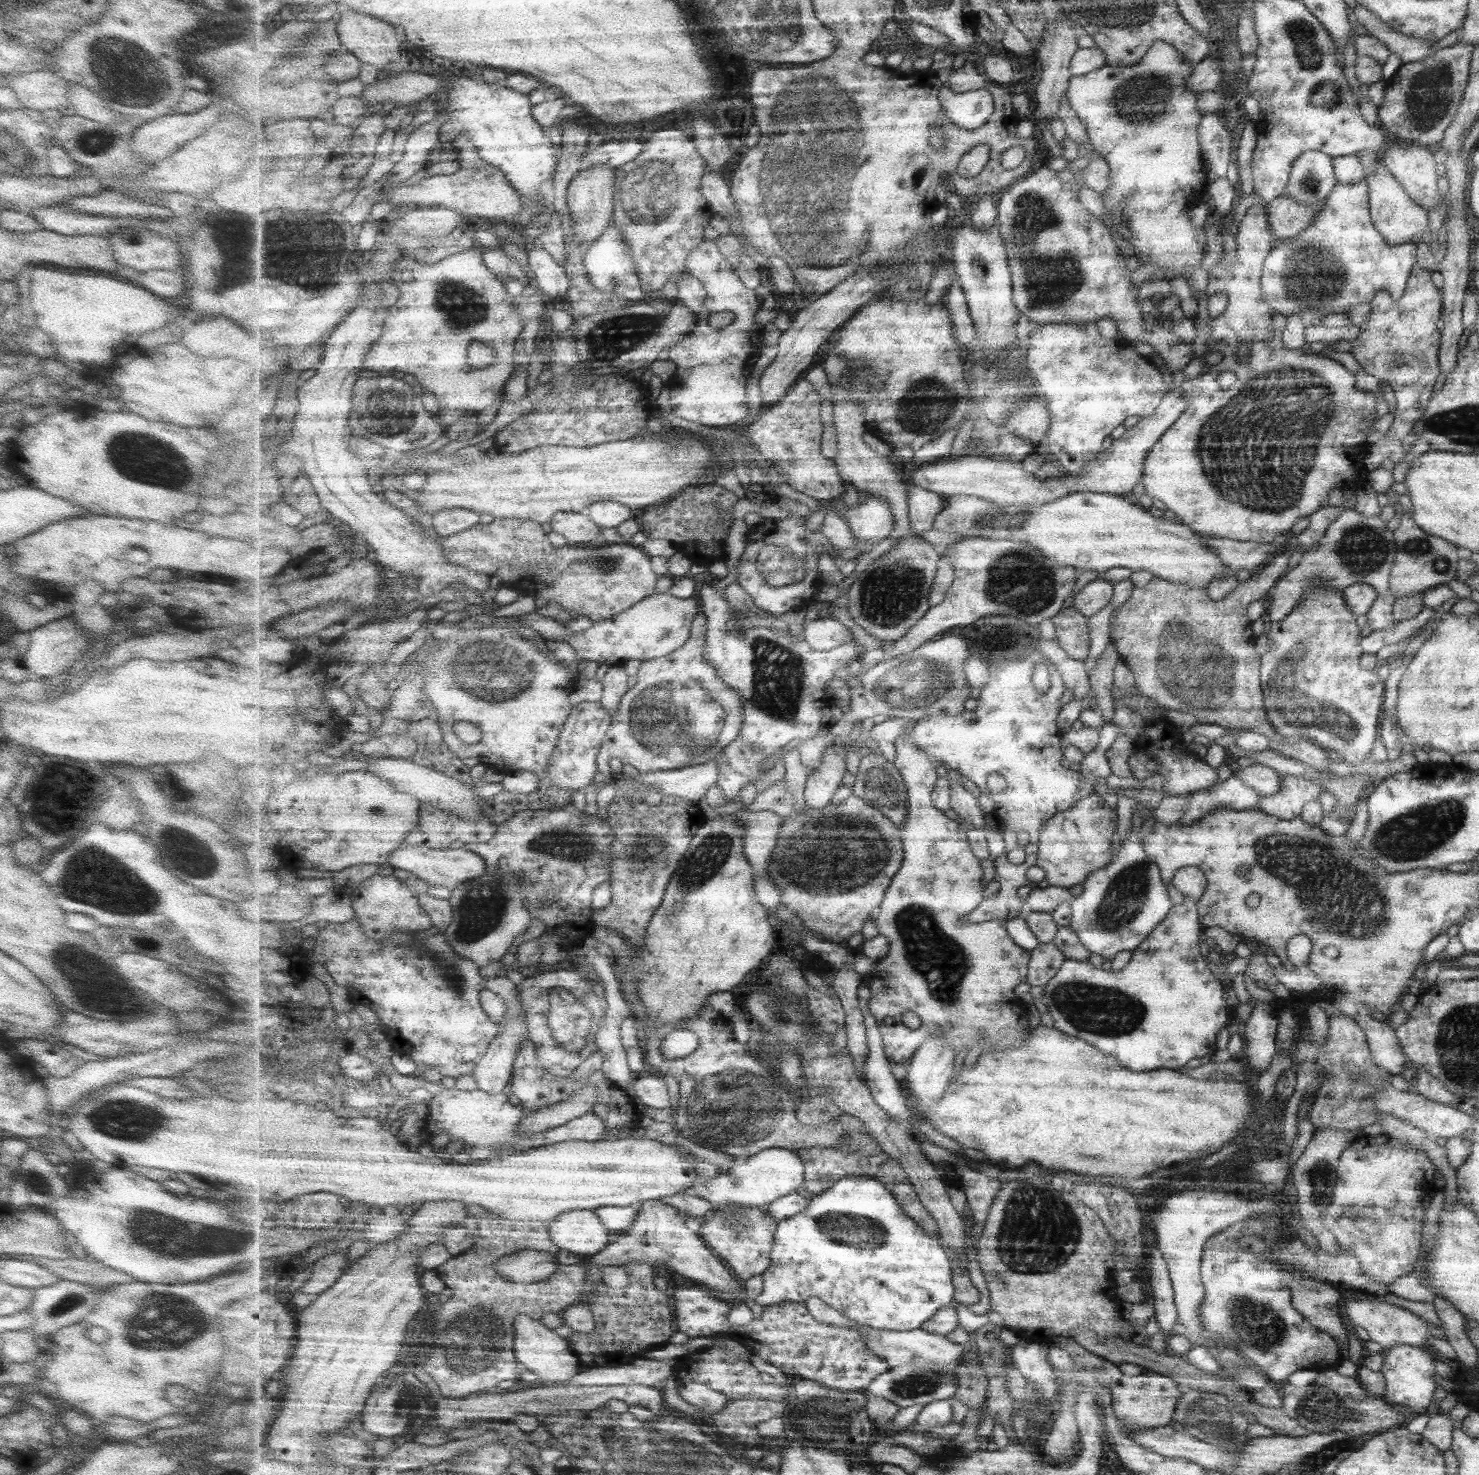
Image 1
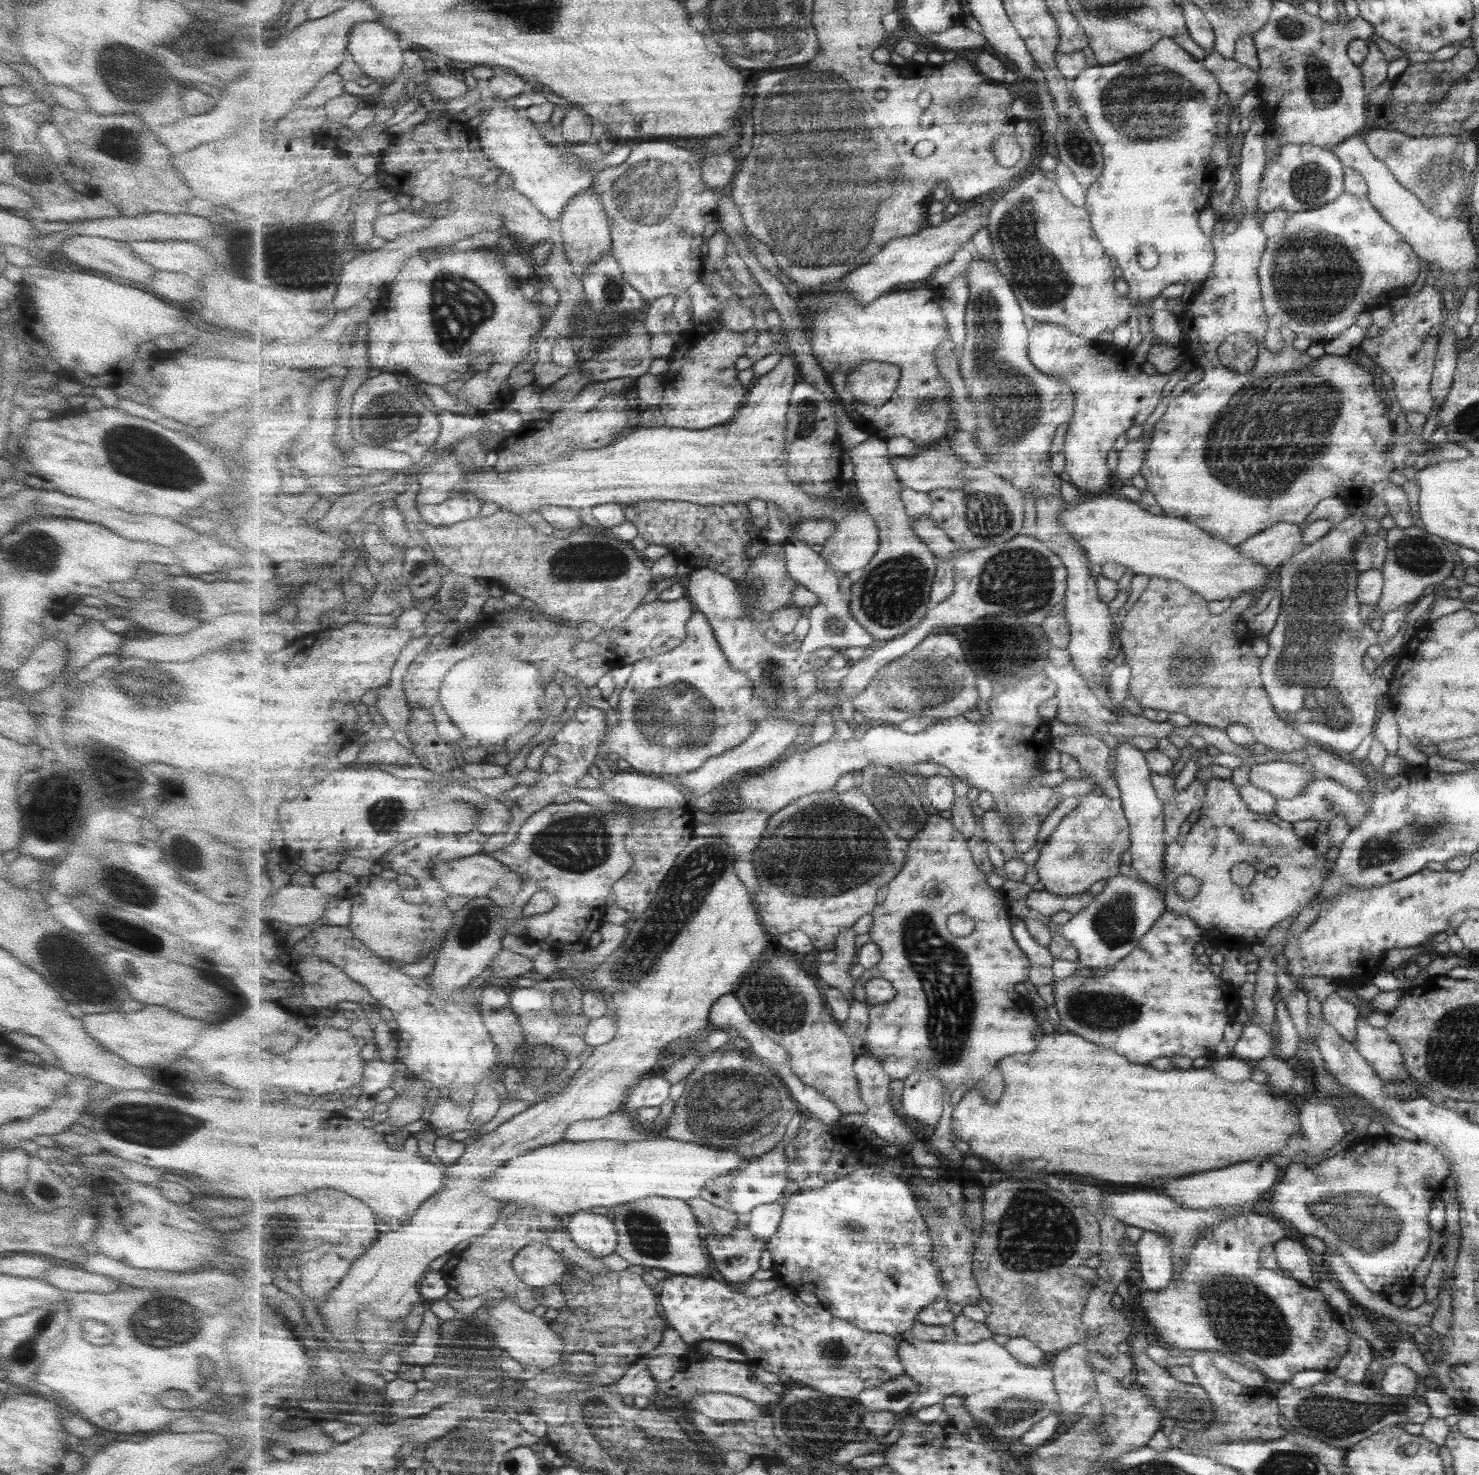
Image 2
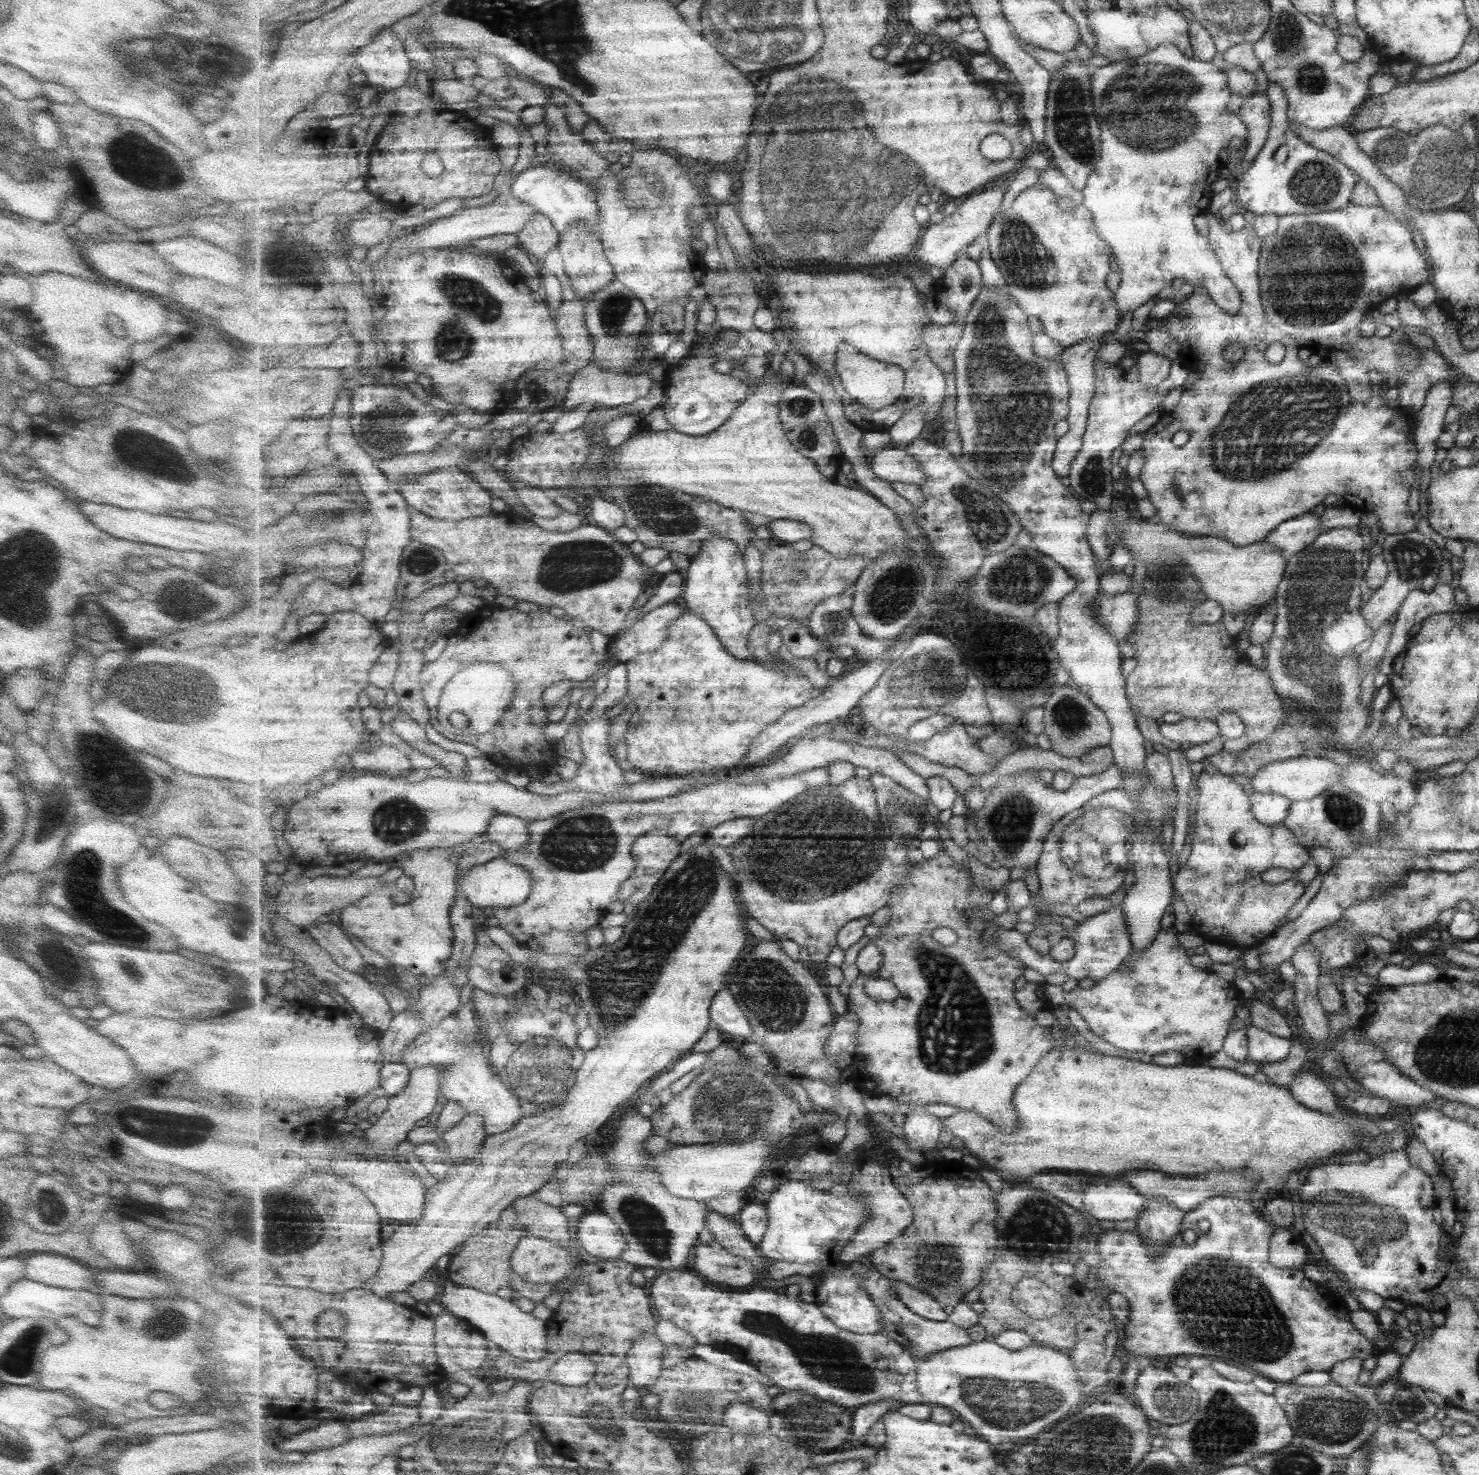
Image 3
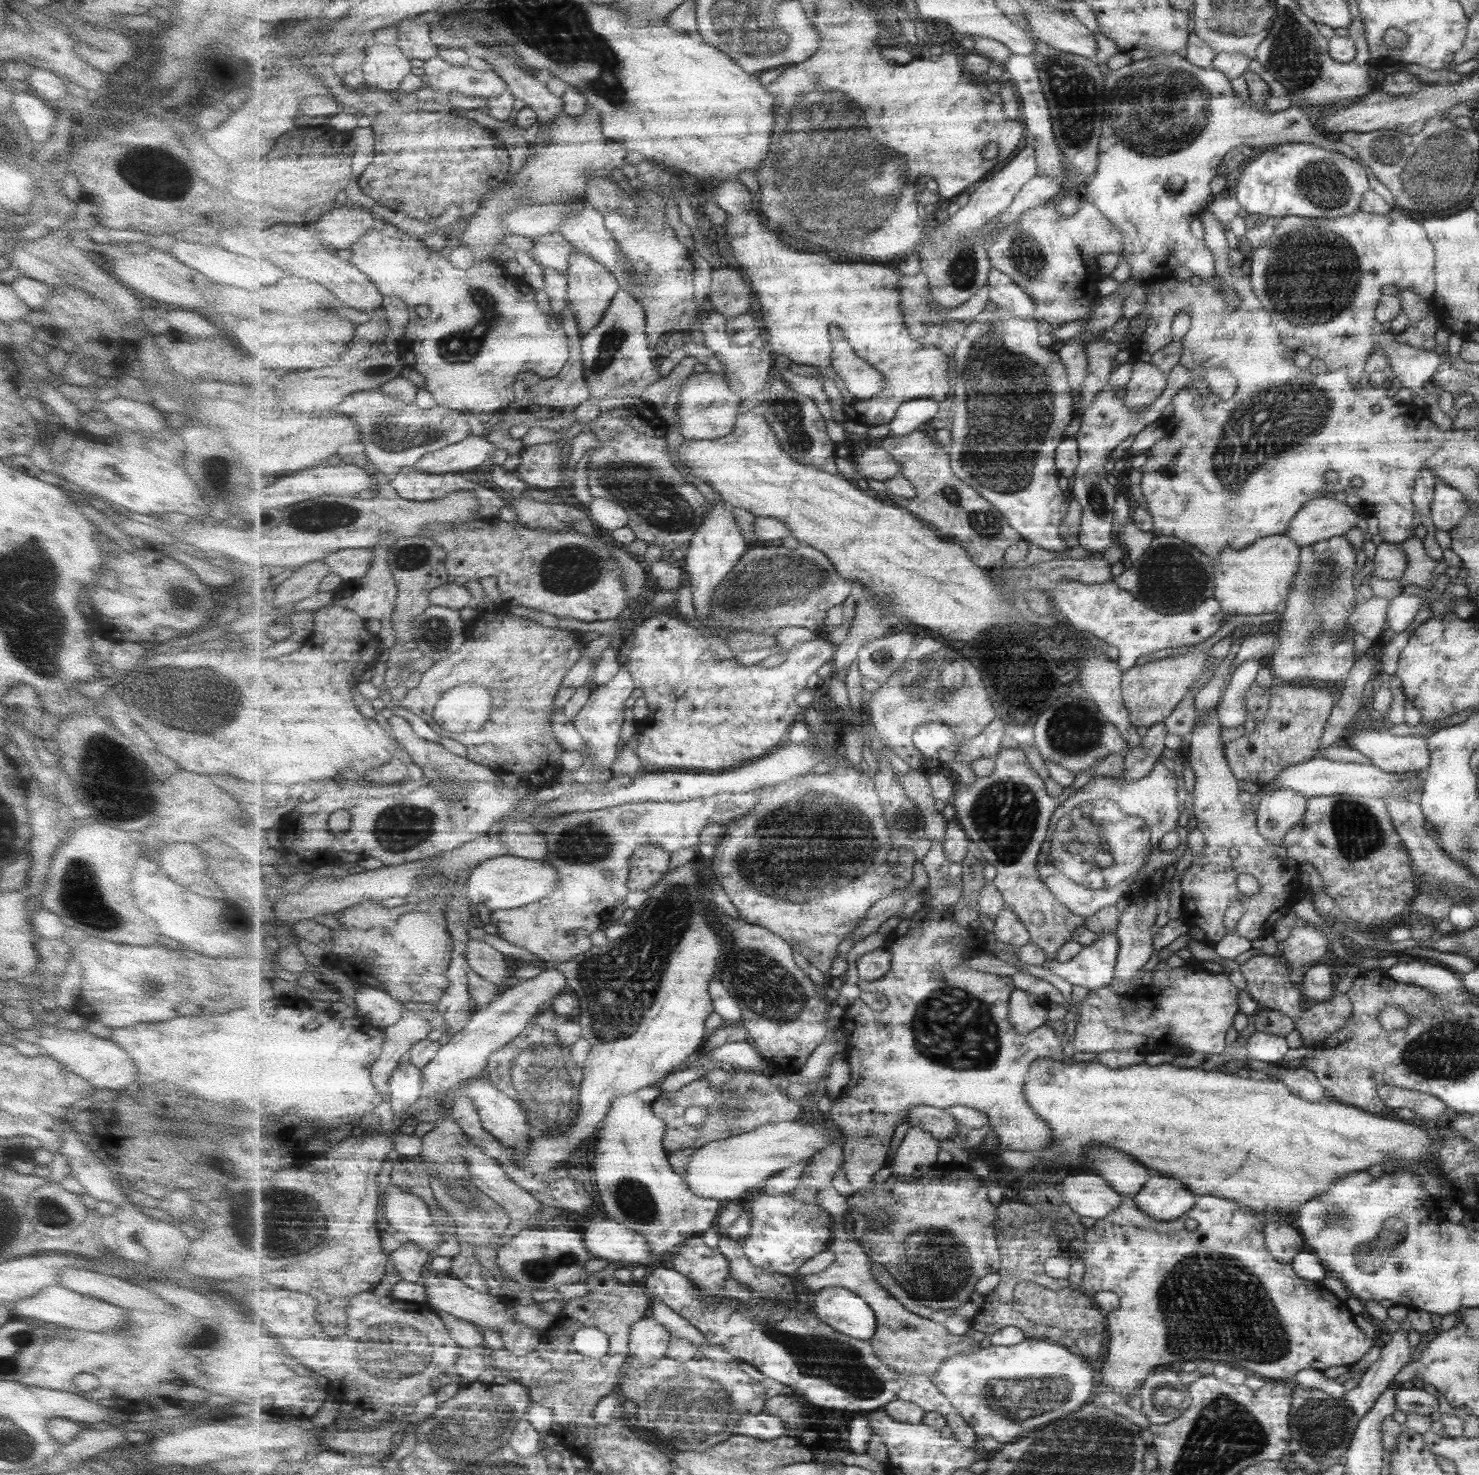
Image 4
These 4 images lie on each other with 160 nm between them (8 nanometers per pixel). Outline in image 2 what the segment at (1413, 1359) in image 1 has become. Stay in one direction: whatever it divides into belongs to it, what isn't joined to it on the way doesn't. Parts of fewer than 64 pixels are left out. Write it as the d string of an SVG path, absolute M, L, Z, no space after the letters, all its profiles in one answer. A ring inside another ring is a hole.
M1387 1362L1383 1377L1377 1386L1380 1393L1391 1397L1414 1396L1420 1388L1421 1381L1417 1374L1404 1365Z

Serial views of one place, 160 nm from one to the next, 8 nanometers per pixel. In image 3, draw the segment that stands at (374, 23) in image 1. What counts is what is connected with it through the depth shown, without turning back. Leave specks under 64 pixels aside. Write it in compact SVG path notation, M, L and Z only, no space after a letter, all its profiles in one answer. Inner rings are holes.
M391 27L382 30L371 44L363 46L363 49L354 53L353 58L354 66L359 67L366 74L366 81L386 91L393 91L405 86L411 76L409 72L411 72L413 63L407 55L404 42L398 38Z

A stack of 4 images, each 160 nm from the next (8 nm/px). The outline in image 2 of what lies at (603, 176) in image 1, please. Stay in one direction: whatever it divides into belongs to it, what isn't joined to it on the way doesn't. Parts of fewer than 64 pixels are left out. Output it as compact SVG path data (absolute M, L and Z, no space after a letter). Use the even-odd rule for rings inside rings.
M594 185L590 190L577 195L567 206L560 217L560 230L562 234L564 253L574 268L581 268L578 274L583 274L588 266L599 262L604 256L612 254L612 234L610 231L610 218L607 216L605 206L599 199L599 192Z

